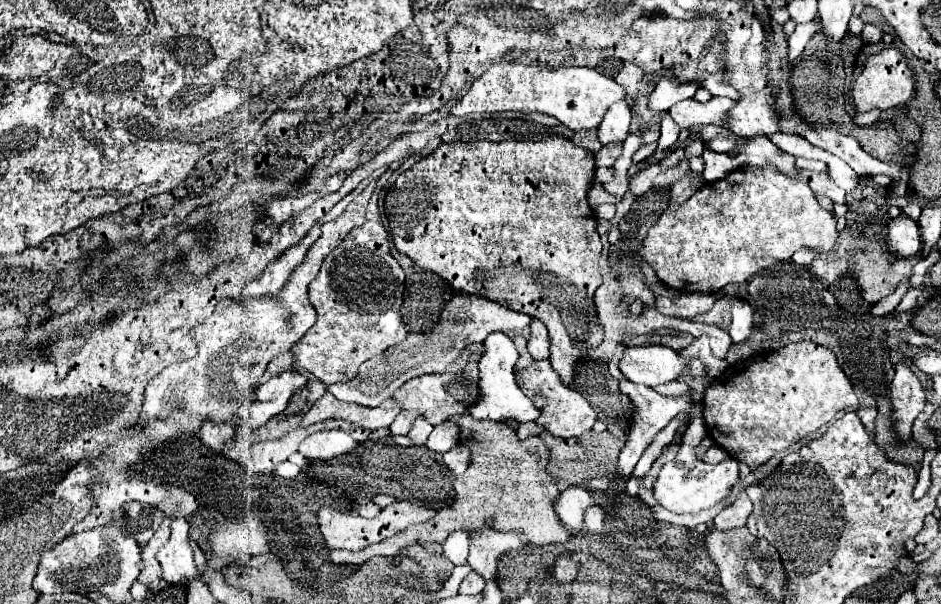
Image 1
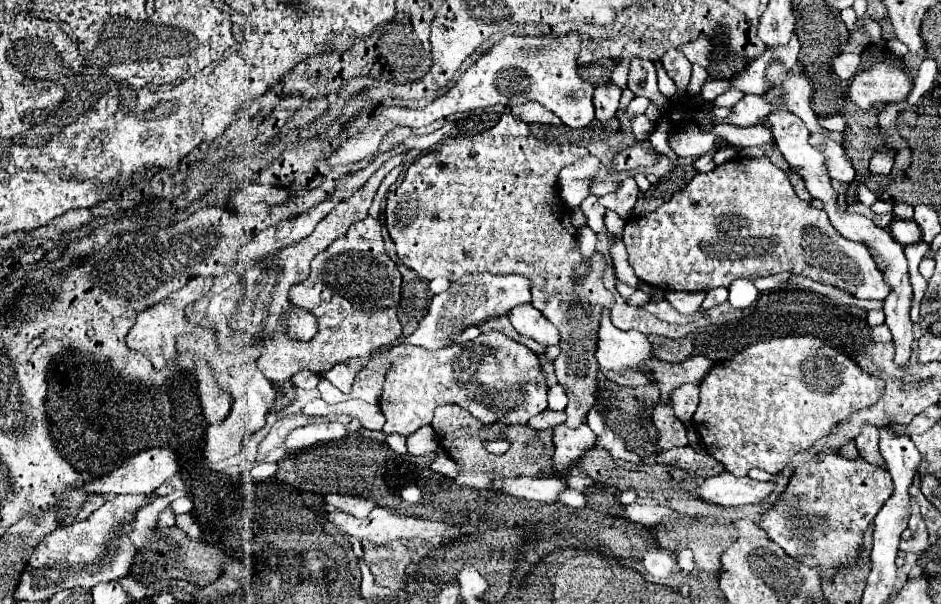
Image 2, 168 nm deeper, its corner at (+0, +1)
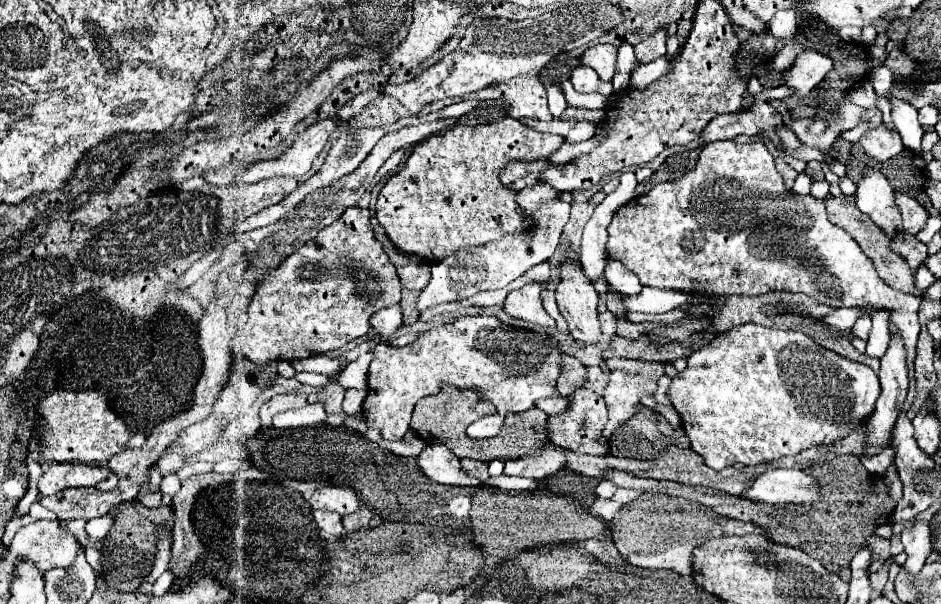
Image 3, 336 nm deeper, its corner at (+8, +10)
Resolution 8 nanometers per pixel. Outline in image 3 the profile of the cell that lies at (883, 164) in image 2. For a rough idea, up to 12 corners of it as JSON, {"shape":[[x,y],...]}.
{"shape":[[881,124],[869,130],[859,144],[885,162],[903,150],[897,132]]}

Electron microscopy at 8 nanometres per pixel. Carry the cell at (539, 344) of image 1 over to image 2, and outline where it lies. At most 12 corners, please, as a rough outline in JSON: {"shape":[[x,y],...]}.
{"shape":[[529,303],[513,309],[511,325],[545,347],[557,329]]}

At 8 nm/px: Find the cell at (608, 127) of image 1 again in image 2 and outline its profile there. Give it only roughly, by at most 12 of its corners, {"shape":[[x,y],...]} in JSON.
{"shape":[[599,85],[595,117],[609,121],[619,109],[621,89],[617,85]]}

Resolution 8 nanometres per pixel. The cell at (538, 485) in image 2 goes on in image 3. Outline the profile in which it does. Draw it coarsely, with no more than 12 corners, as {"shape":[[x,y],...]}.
{"shape":[[443,444],[417,458],[421,474],[439,484],[483,484],[461,472],[459,458]]}

